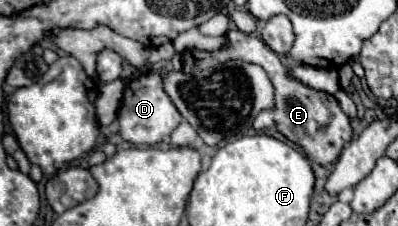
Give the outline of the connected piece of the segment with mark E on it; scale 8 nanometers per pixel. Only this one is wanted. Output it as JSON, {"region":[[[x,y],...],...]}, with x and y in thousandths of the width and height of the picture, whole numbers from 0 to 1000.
{"region":[[[580,128],[580,137],[570,137],[570,173],[575,173],[575,190],[545,226],[490,226],[490,217],[460,226],[460,314],[465,323],[505,314],[515,296],[560,279],[570,261],[606,261],[606,270],[656,288],[671,314],[671,332],[691,385],[691,473],[681,491],[656,491],[646,509],[646,527],[636,535],[636,562],[646,580],[656,580],[656,571],[681,571],[681,544],[686,544],[691,571],[706,597],[716,597],[726,624],[751,642],[781,712],[791,712],[802,730],[842,721],[862,642],[877,633],[887,606],[882,527],[862,500],[847,438],[817,403],[796,403],[786,385],[736,350],[726,332],[721,296],[701,270],[701,252],[651,164],[606,146],[601,128]]]}

